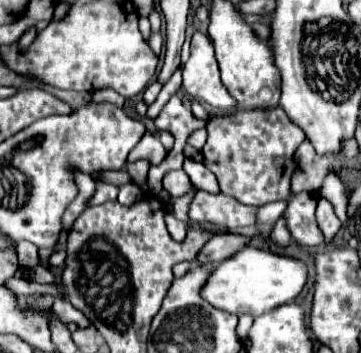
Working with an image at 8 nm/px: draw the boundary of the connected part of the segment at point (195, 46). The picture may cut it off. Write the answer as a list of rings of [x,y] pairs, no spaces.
[[[195,32],[191,38],[191,58],[183,66],[183,90],[191,98],[205,100],[213,108],[235,110],[235,102],[219,80],[219,68],[211,40]]]

